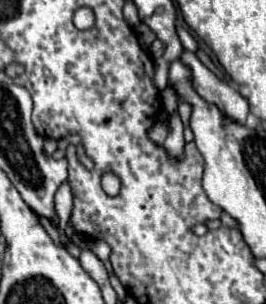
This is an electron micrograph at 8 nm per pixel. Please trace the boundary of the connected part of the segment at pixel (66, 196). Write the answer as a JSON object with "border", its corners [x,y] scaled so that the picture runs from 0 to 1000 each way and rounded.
{"border":[[[241,595],[211,641],[203,641],[203,681],[211,681],[211,707],[218,707],[222,737],[214,753],[233,773],[244,766],[256,720],[263,720],[263,694],[271,694],[271,628],[263,628],[263,609],[256,595]]]}

